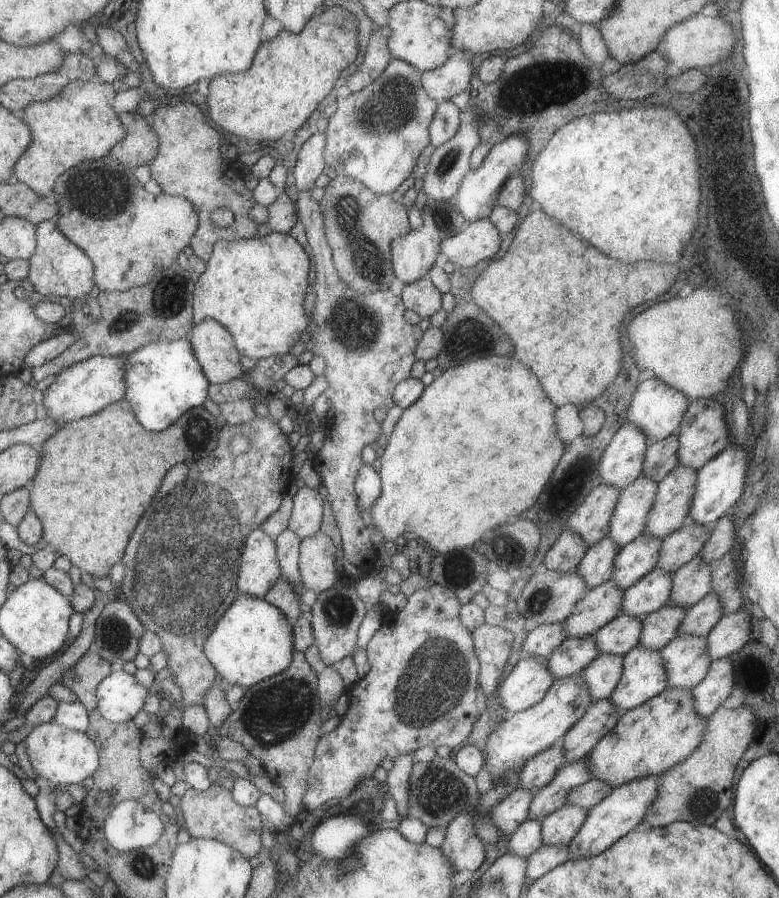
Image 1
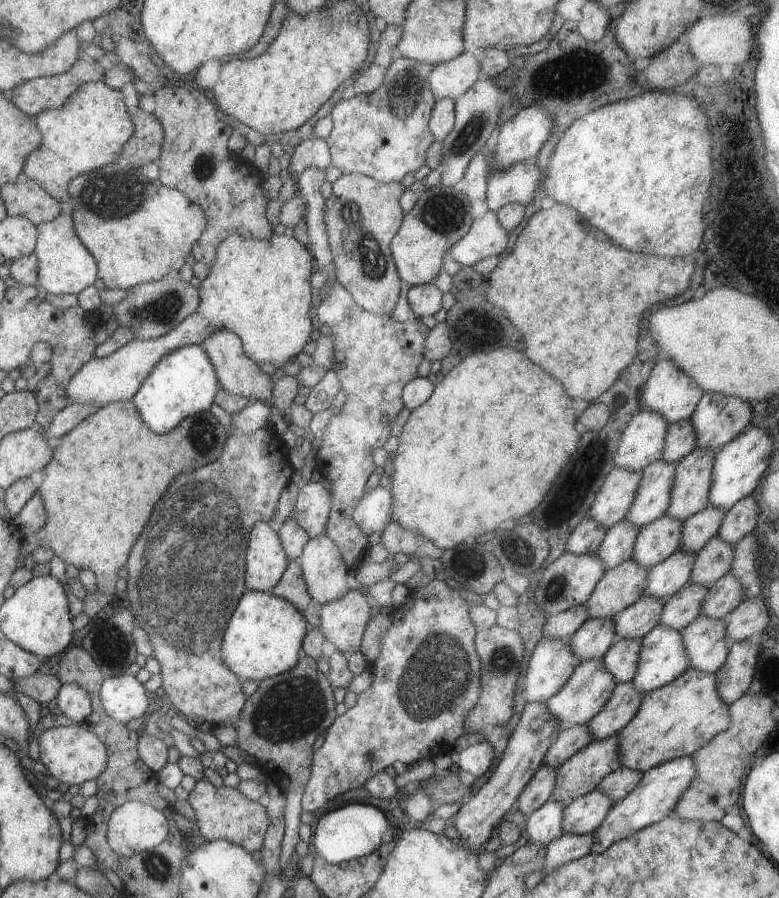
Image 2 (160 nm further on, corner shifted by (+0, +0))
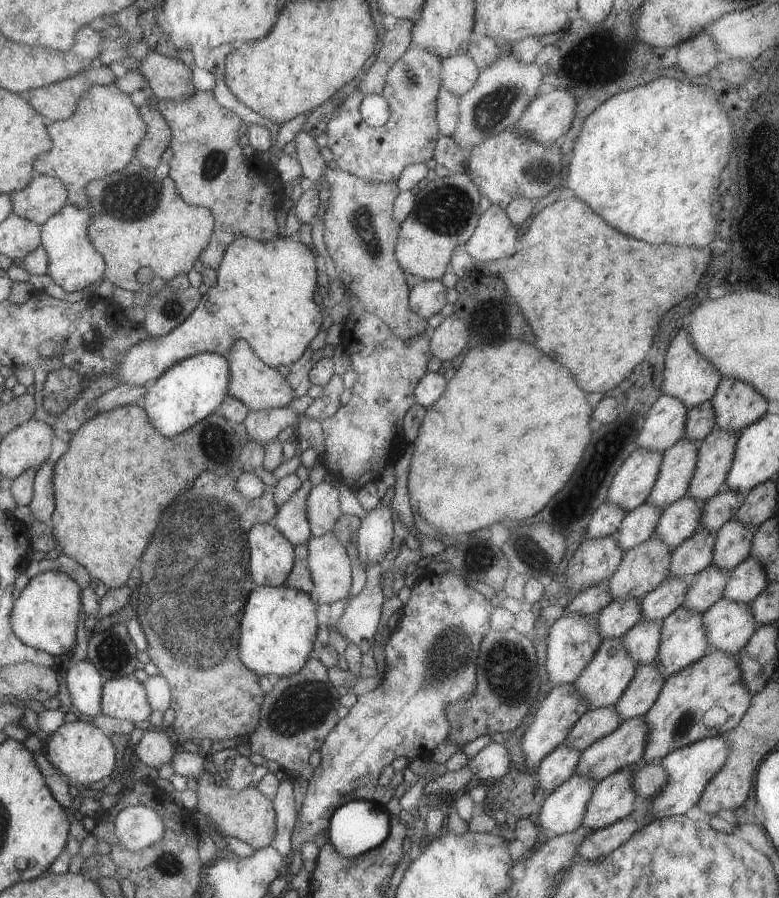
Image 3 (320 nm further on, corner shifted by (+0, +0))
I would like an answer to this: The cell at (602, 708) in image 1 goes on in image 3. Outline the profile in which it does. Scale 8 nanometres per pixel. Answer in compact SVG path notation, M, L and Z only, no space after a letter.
M653 663L636 666L633 678L613 705L619 718L624 721L643 717L653 706L665 679Z

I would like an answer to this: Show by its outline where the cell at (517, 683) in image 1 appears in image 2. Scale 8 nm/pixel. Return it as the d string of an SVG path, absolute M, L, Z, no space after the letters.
M542 637L529 656L523 680L519 681L521 698L526 703L545 702L565 685L577 664L567 641Z

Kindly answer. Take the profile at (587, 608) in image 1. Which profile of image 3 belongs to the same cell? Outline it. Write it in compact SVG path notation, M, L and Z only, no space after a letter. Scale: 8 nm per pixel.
M659 538L650 539L625 550L622 554L619 566L615 568L606 581L607 592L611 594L611 600L626 600L626 598L641 598L651 592L660 582L663 582L669 574L669 558L672 551L663 544Z

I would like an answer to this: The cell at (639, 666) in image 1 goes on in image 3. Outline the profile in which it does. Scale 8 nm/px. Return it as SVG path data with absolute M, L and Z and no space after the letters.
M679 605L661 622L659 646L657 646L657 654L655 654L653 664L663 674L663 678L667 678L671 674L683 670L686 666L697 662L697 659L700 659L708 649L705 628L701 624L701 614L695 612L695 610L681 608L681 605Z

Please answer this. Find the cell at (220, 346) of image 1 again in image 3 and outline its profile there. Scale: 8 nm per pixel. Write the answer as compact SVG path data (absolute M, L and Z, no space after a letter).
M237 339L225 356L229 365L228 394L246 404L251 411L287 407L294 399L293 389L286 378L277 369L267 366L252 352L250 346L241 339Z

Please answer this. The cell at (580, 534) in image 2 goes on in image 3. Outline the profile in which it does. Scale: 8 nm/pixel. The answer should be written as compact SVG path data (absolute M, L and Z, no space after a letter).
M603 502L591 516L591 522L585 528L585 539L614 537L619 528L620 520L626 514L613 502Z

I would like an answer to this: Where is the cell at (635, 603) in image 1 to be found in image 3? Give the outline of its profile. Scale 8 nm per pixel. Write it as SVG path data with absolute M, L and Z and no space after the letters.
M697 528L687 540L676 546L669 558L667 578L669 576L683 578L688 574L697 574L697 572L709 566L715 534L716 532Z

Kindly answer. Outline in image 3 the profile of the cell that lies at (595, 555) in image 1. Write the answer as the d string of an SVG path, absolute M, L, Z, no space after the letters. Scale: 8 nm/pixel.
M642 502L633 510L626 512L623 520L620 520L619 528L614 536L621 552L652 537L661 511L657 510L657 506L649 506L649 502Z

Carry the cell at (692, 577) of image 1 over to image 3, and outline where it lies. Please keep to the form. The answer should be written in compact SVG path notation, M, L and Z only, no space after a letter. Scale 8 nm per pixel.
M735 517L722 524L716 530L711 564L717 566L717 570L729 573L733 567L749 557L753 532L754 529L745 526L743 522L737 522Z

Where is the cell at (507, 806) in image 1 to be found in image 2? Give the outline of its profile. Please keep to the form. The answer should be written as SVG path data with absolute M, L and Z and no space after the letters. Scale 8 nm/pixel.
M543 763L531 776L529 782L523 786L515 802L514 810L519 810L521 814L529 817L537 808L549 801L555 788L555 776L557 776L555 770L556 768Z

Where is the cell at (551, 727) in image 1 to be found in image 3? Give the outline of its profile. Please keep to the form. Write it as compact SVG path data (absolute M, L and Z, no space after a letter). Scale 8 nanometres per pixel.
M609 638L602 640L599 648L585 664L585 668L578 674L573 686L577 690L577 694L587 702L587 708L595 710L596 708L605 708L611 706L623 694L625 687L633 678L635 672L635 662L629 658L625 644L619 638Z

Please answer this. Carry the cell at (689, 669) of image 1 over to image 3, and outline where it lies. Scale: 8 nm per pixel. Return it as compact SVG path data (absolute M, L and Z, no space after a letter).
M722 598L701 614L701 624L705 628L709 649L735 656L745 646L745 642L757 628L747 606L749 603L737 604Z

